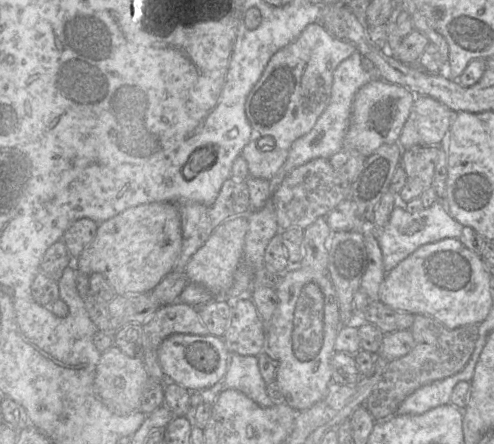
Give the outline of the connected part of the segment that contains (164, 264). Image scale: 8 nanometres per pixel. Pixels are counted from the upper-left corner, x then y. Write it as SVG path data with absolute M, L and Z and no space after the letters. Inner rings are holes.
M152 202L130 207L100 223L93 241L74 259L76 269L87 275L104 275L116 295L151 292L173 271L182 249L182 230L179 209L175 202Z

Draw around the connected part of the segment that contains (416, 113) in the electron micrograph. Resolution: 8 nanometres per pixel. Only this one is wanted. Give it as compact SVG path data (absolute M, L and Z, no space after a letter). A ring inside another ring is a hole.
M417 95L398 143L403 149L444 144L453 121L453 111L427 95Z

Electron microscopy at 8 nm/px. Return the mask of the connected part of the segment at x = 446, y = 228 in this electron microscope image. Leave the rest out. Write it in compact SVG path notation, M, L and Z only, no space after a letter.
M437 199L431 206L423 208L416 213L409 213L395 205L389 222L383 228L376 230L376 239L382 252L385 271L388 272L393 269L424 244L445 238L459 238L463 227L449 214L440 199Z

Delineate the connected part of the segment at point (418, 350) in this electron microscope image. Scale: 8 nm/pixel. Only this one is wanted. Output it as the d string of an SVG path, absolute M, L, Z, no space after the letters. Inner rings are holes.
M414 314L409 331L415 341L414 348L408 354L388 361L379 382L366 399L364 407L375 421L395 414L399 405L420 387L461 371L468 363L478 338L477 324L448 329L436 319L423 314Z

